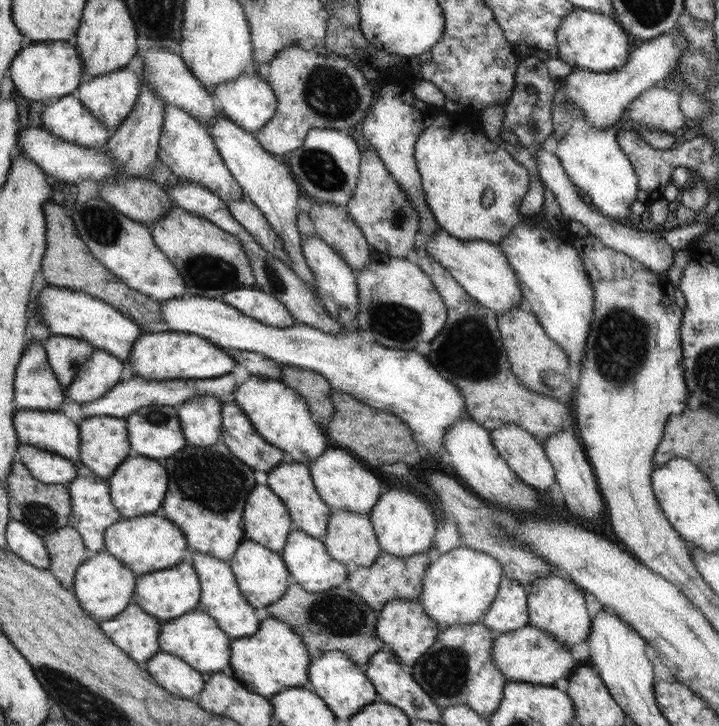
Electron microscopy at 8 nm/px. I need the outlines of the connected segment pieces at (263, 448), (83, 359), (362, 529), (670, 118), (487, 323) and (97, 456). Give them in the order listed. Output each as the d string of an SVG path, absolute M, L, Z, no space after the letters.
M223 402L222 415L222 441L236 458L252 470L266 473L282 463L285 452L268 444L237 404Z
M52 335L41 341L47 350L48 362L59 382L65 388L73 381L79 368L91 358L96 350L91 342L70 336Z
M331 509L330 524L322 540L327 553L350 568L368 568L383 553L369 514Z
M663 85L654 86L646 93L639 94L628 106L627 112L628 118L636 124L665 133L676 132L686 122L686 117L680 110L680 96Z
M416 245L416 262L418 265L432 278L438 292L443 295L443 301L447 305L447 324L442 330L440 336L434 341L430 341L432 346L432 354L428 356L432 364L440 367L440 374L446 376L452 383L458 387L463 393L463 397L469 406L469 415L480 426L488 430L494 430L504 424L515 424L522 426L527 430L538 442L546 445L546 440L549 436L553 436L556 432L561 432L568 422L566 416L570 414L570 410L566 408L566 404L560 404L556 398L542 396L536 392L530 392L525 386L520 384L520 381L511 371L511 363L508 362L508 354L504 351L502 335L499 331L498 316L493 314L491 310L484 308L475 298L472 298L464 288L456 282L455 278L448 272L448 269L432 256L426 254L424 248Z
M111 416L86 417L79 425L82 448L79 450L79 458L83 465L88 466L93 474L102 478L110 478L115 470L126 460L130 454L128 434L126 434L126 422L122 418Z

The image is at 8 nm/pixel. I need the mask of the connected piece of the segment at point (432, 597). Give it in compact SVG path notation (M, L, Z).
M466 546L453 548L430 564L423 578L423 590L418 601L437 624L439 632L450 626L476 624L491 608L502 577L503 566L492 555Z

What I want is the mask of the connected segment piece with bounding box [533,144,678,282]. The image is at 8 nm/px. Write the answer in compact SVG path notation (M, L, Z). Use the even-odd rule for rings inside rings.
M537 144L533 154L538 163L539 178L543 186L546 186L548 190L554 193L556 202L560 205L560 212L564 215L566 221L580 222L588 234L596 236L596 238L600 239L600 242L616 251L622 251L623 254L630 255L631 258L644 263L644 266L647 266L658 278L662 278L666 282L669 281L668 268L672 266L675 254L678 251L674 251L668 241L664 241L664 238L660 237L660 234L656 232L640 232L640 230L632 227L626 228L624 224L608 218L607 215L600 214L598 210L595 210L591 204L584 202L582 197L578 195L577 186L571 181L567 171L564 170L562 162L554 153L543 149L542 144Z

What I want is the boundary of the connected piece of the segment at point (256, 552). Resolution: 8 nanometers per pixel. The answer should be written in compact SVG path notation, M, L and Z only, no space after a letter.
M245 538L237 549L235 556L229 561L231 569L238 579L239 589L247 597L247 601L255 608L267 607L279 601L290 586L291 571L287 569L283 555L268 547Z

